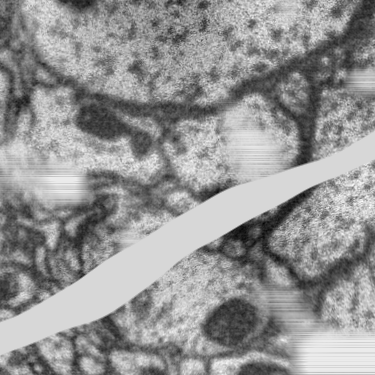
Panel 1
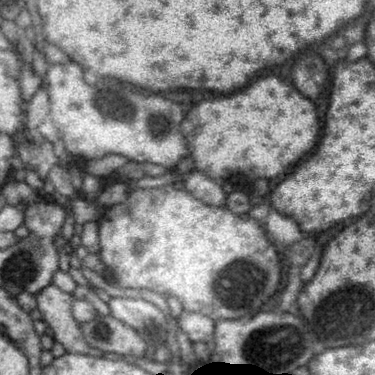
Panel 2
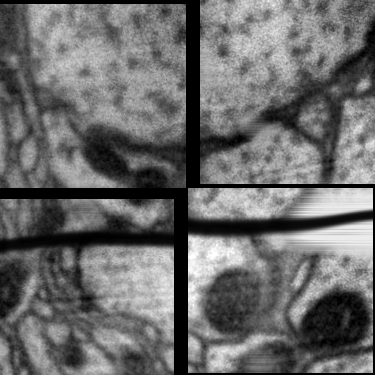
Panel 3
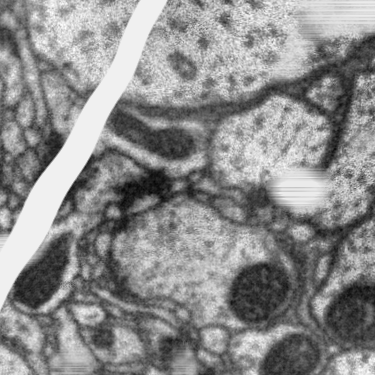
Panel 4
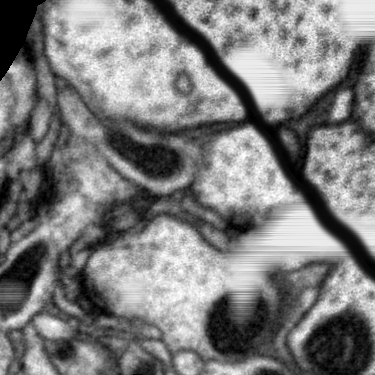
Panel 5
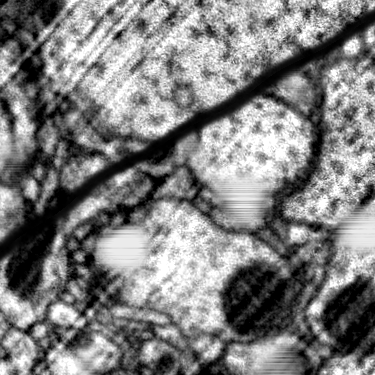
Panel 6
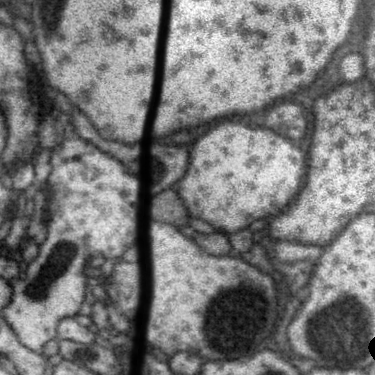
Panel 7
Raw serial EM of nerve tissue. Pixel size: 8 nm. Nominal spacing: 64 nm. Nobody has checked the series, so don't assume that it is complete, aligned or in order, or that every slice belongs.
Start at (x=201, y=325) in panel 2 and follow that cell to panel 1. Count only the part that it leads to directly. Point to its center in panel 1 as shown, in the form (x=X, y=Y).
(x=195, y=371)

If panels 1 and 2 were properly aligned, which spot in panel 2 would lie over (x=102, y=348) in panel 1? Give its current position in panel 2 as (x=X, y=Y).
(x=97, y=293)

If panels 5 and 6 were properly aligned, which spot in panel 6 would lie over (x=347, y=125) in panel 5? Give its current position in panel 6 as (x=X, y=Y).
(x=358, y=62)

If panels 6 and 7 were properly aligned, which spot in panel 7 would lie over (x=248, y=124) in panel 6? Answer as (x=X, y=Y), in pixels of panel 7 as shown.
(x=239, y=152)

